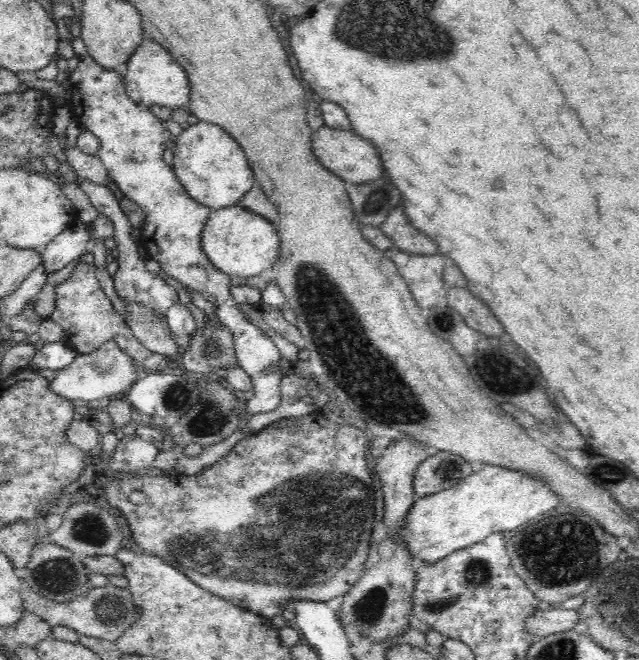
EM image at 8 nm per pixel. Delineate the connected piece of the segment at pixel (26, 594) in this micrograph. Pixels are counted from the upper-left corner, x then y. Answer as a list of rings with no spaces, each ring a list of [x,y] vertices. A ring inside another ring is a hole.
[[[109,583],[102,587],[94,587],[90,592],[77,596],[74,600],[59,603],[23,587],[20,588],[20,597],[25,610],[37,614],[52,627],[63,624],[73,628],[80,635],[104,638],[110,642],[115,642],[126,628],[130,628],[137,616],[128,589],[121,589]]]

